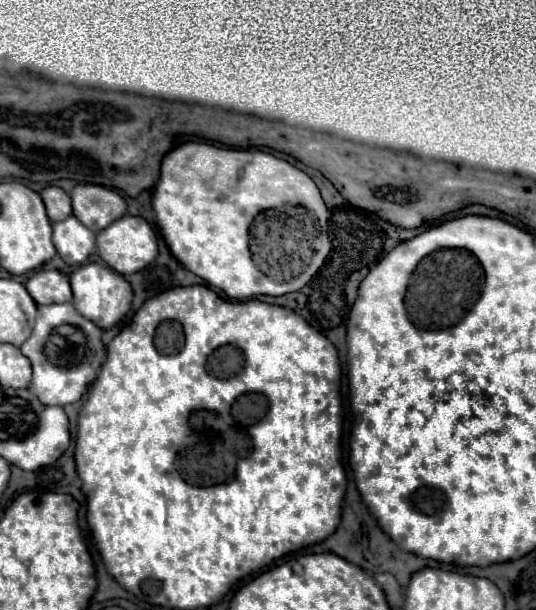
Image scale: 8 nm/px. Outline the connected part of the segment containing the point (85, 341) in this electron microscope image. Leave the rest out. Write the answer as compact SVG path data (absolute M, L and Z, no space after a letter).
M72 303L38 307L38 319L32 335L22 343L20 349L30 359L34 371L28 389L42 401L42 405L76 403L96 379L104 361L102 329L76 313Z

